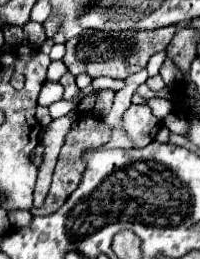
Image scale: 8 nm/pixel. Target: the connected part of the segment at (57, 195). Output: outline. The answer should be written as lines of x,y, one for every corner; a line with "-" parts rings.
78,119
70,127
66,139
64,139
64,145
60,149
60,157
58,157
58,165
54,169
54,179
52,179
52,185
50,185
50,191
46,195
46,201
42,207
32,207
30,212
34,216
46,216
54,213
58,207
62,207
62,203
74,193
74,189
78,187
84,171
86,171
86,161
84,161
84,155
88,151
96,151
100,149
102,145
106,145
110,141
110,133
112,133
112,127
104,125
102,119

